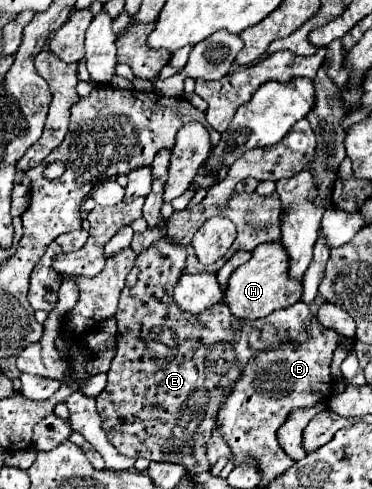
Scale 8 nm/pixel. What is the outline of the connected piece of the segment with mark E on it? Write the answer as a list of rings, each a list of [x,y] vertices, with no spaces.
[[[168,237],[158,239],[148,249],[138,253],[132,271],[126,277],[126,287],[116,311],[116,359],[108,371],[106,389],[96,399],[102,417],[102,429],[110,443],[126,457],[144,457],[148,461],[166,461],[186,467],[188,473],[210,471],[204,443],[210,439],[216,425],[216,411],[224,395],[232,391],[244,363],[264,347],[276,347],[286,341],[304,341],[304,327],[310,323],[310,309],[306,303],[296,303],[288,309],[274,311],[262,319],[238,319],[224,303],[210,307],[204,315],[188,315],[172,303],[176,273],[182,273],[186,263],[184,247],[176,247]]]

